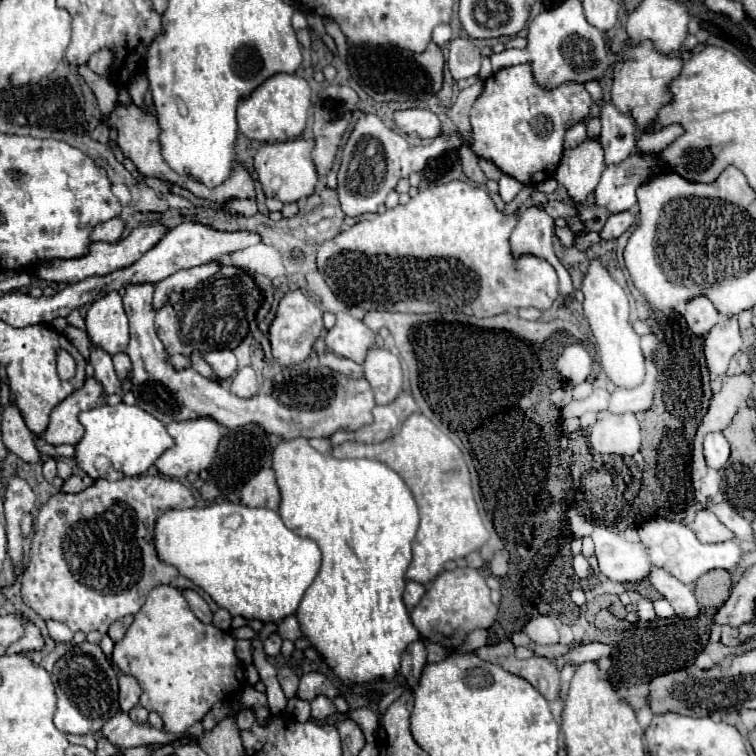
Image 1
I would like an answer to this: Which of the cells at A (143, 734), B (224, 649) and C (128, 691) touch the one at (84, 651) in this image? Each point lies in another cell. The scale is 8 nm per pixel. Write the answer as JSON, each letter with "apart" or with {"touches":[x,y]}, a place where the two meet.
{"A":{"touches":[108,719]},"B":{"touches":[114,665]},"C":{"touches":[118,692]}}

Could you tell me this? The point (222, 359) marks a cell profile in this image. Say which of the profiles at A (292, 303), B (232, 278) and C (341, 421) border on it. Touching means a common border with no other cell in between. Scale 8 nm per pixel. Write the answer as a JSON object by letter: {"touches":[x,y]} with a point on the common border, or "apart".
{"A":"apart","B":{"touches":[219,348]},"C":{"touches":[218,382]}}

